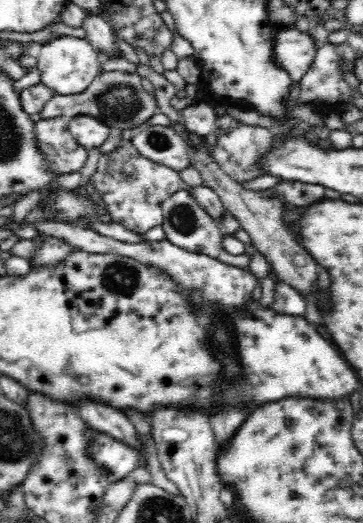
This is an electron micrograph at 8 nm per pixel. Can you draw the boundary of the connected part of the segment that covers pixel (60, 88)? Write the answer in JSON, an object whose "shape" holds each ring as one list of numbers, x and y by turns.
{"shape":[[57,37,51,43,39,47,37,59,43,85,53,89,57,95,83,93,99,77,99,73,103,73,99,67,99,51,87,39,81,37]]}

